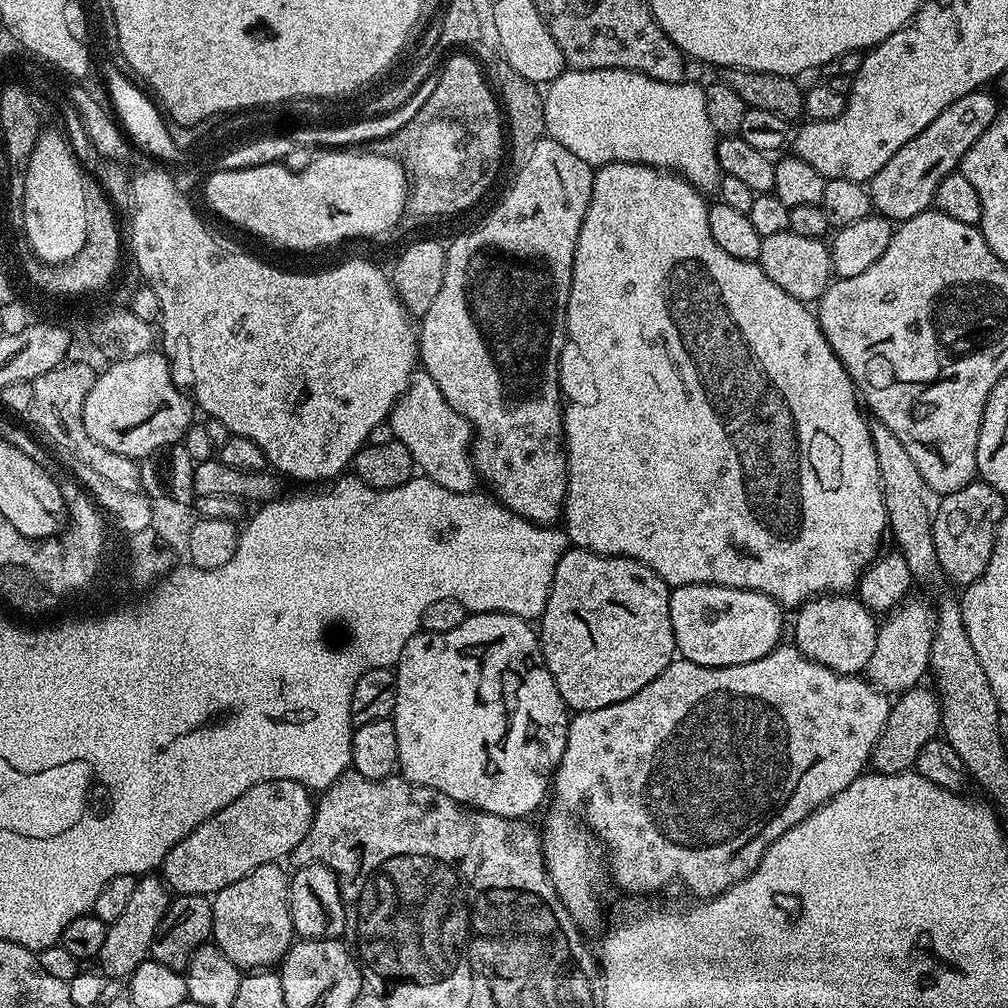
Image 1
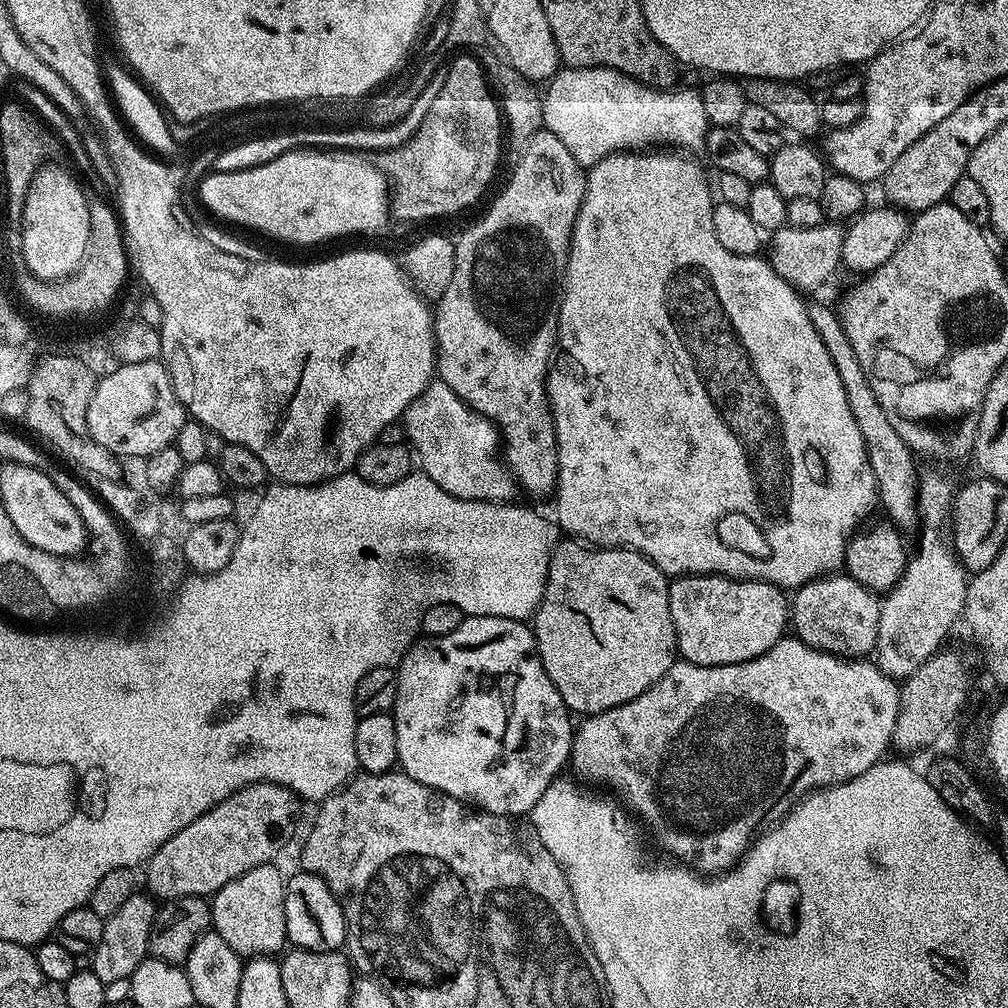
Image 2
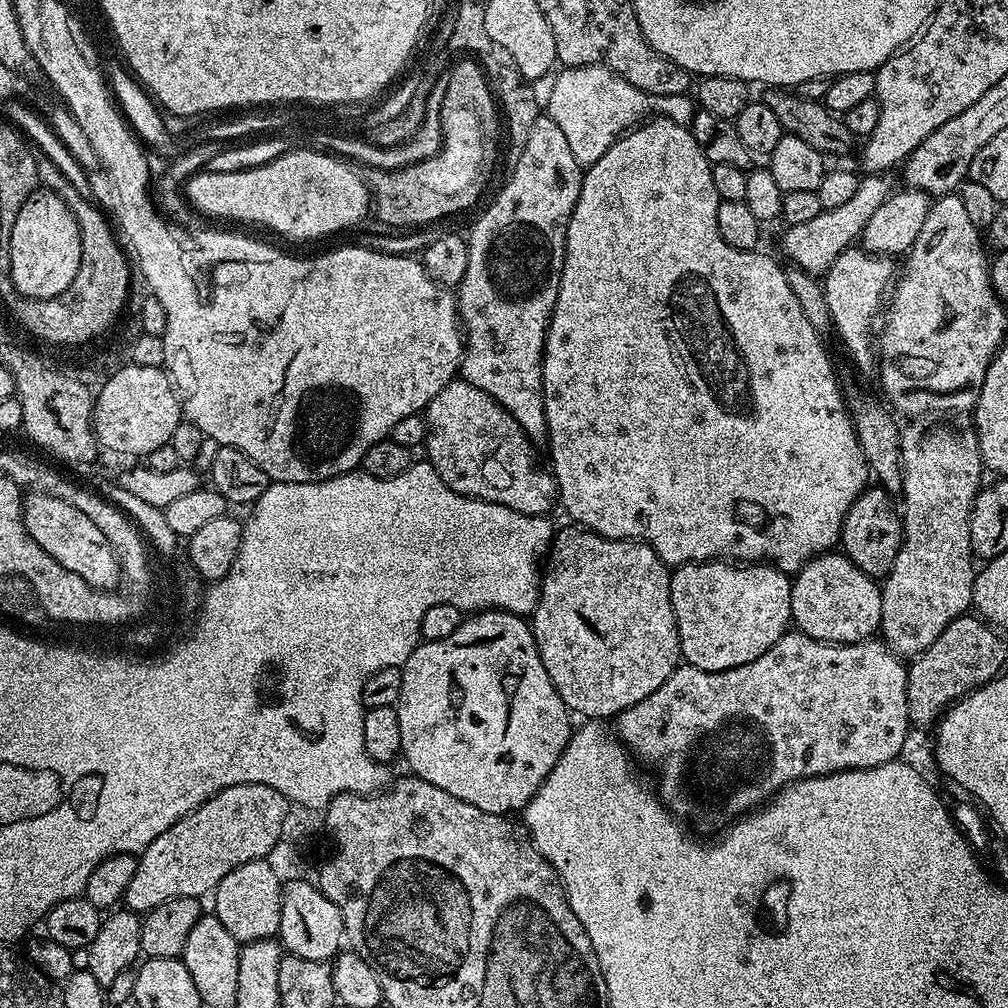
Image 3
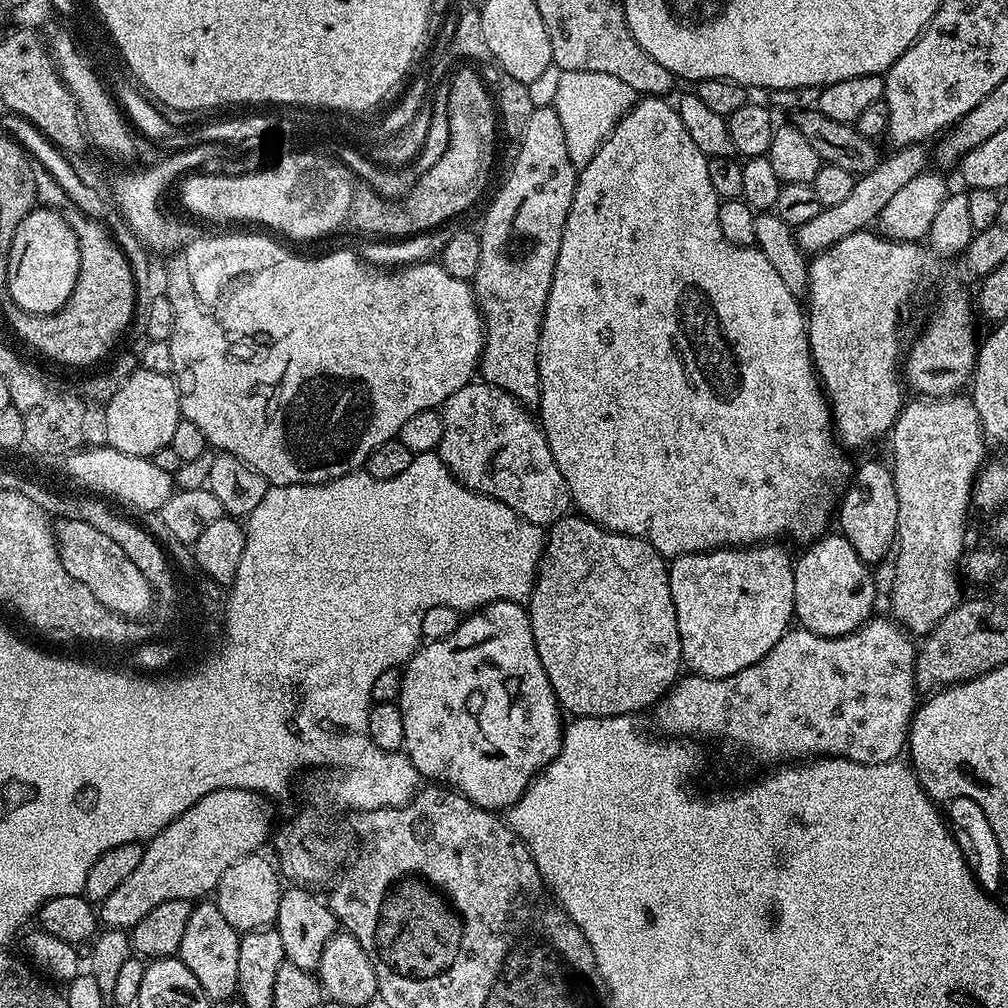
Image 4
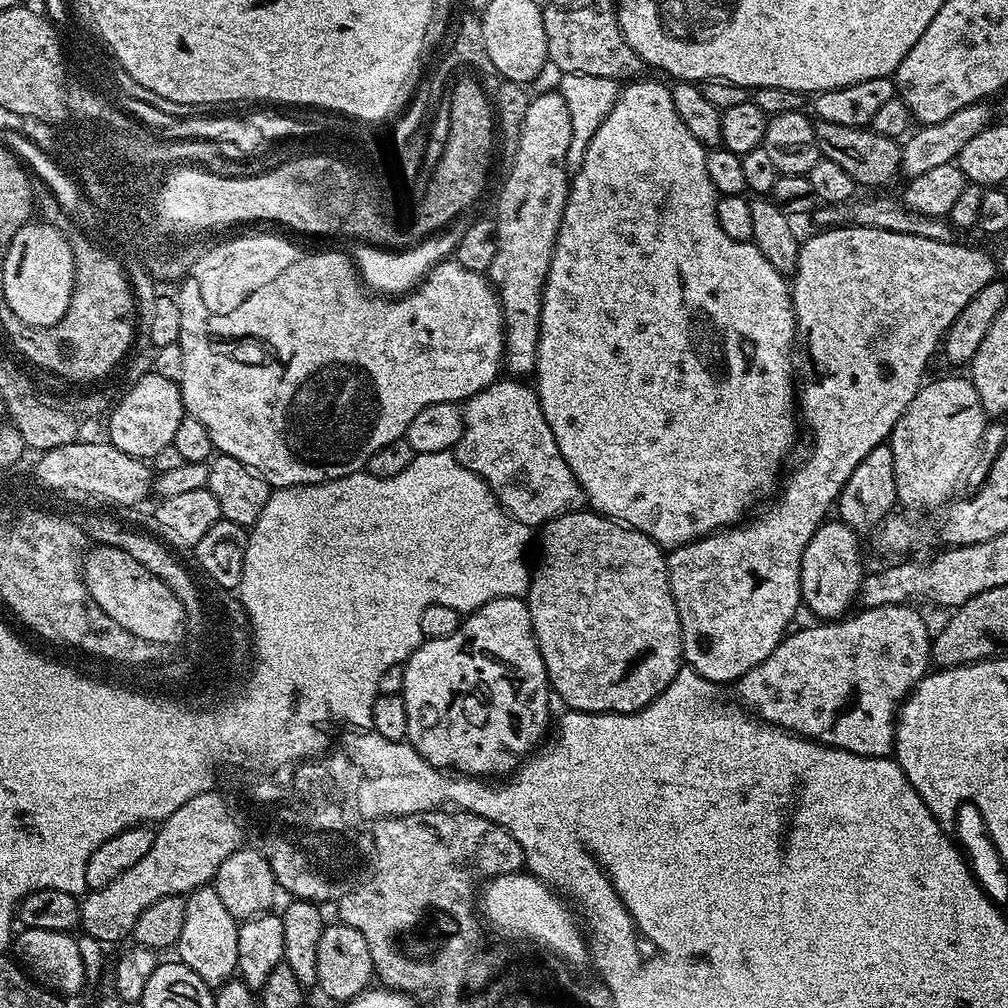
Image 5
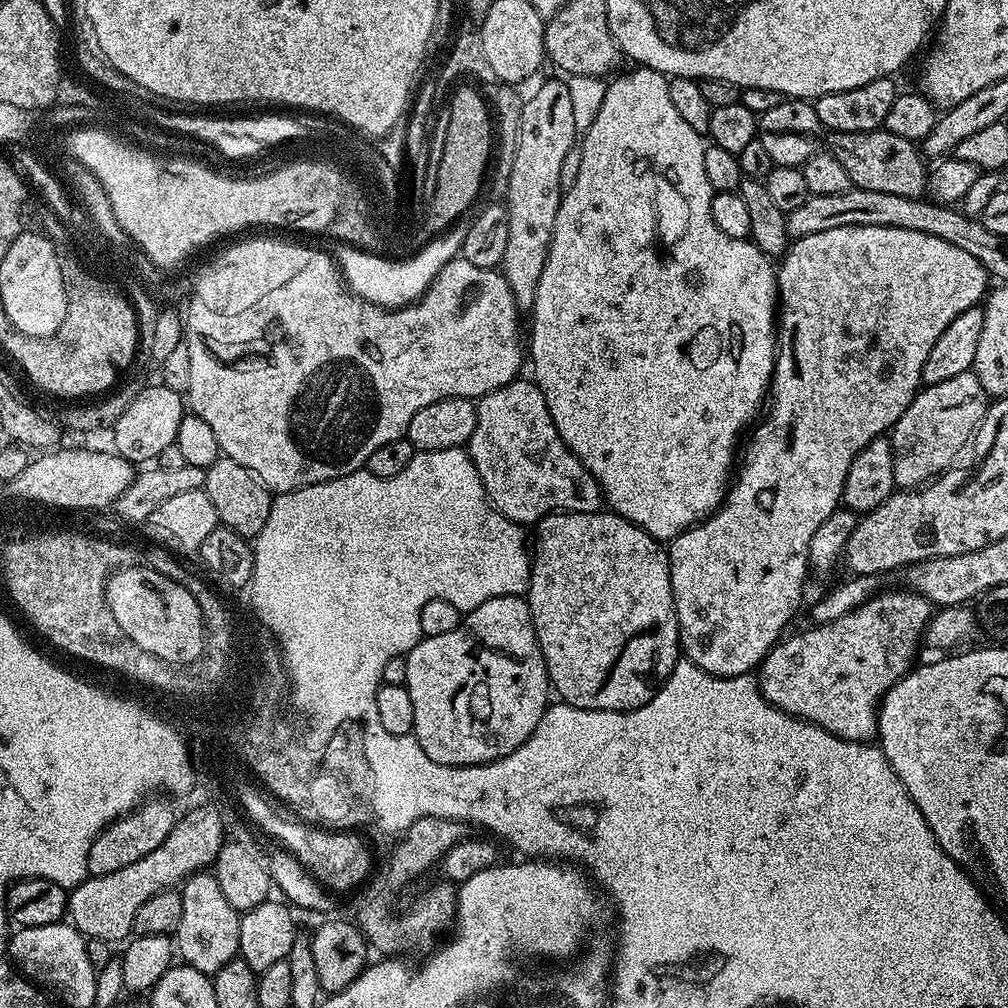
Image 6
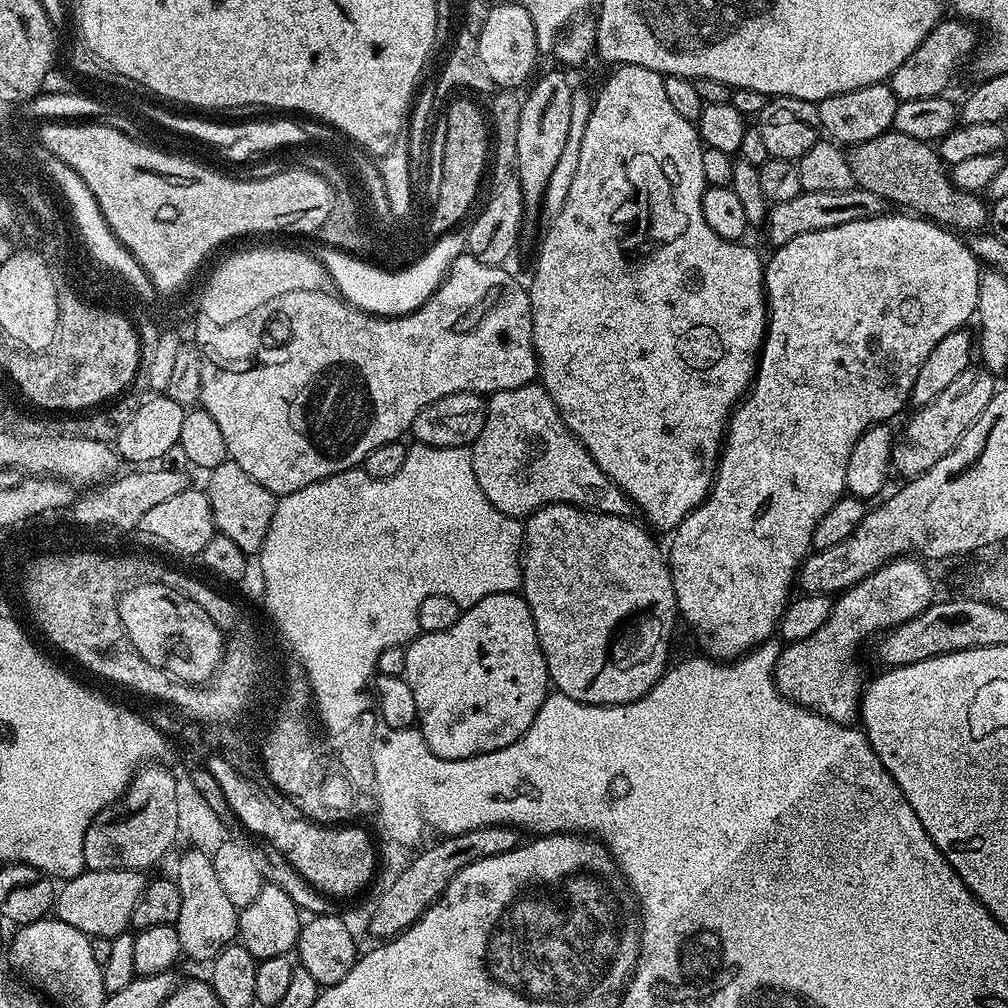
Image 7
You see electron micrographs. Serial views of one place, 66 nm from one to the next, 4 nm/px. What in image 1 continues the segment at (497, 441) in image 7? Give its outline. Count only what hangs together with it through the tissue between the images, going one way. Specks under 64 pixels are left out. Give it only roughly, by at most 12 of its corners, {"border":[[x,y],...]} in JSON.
{"border":[[415,373],[387,422],[446,490],[477,487],[472,425]]}

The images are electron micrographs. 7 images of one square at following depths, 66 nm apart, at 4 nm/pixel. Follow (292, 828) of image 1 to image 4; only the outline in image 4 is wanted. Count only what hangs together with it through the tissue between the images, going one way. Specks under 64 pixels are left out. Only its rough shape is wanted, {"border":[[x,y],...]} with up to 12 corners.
{"border":[[214,790],[153,840],[105,929],[215,893],[270,840],[263,795]]}

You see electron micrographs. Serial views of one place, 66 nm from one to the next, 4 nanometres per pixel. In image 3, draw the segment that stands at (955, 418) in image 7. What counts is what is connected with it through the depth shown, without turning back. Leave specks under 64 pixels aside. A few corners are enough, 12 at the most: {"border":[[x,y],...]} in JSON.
{"border":[[904,428],[885,644],[915,658],[972,608],[975,431]]}

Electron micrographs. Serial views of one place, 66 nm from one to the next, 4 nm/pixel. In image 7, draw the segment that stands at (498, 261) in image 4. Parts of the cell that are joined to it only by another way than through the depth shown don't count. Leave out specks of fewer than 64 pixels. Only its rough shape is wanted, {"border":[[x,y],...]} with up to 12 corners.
{"border":[[548,72],[527,89],[514,176],[524,207],[543,205],[570,146],[574,85]]}

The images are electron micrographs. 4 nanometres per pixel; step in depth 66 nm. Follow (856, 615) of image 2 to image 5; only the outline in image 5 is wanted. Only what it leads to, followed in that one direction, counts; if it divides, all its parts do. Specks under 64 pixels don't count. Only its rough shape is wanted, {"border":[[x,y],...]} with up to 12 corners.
{"border":[[838,518],[806,542],[800,598],[820,622],[856,604],[861,537]]}

